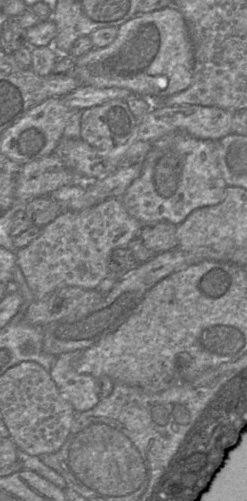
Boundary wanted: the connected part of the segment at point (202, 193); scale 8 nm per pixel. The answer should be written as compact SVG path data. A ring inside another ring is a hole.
M184 132L156 141L141 164L141 173L121 197L127 212L142 223L182 223L197 209L222 202L228 185L217 164L217 141L198 139Z

